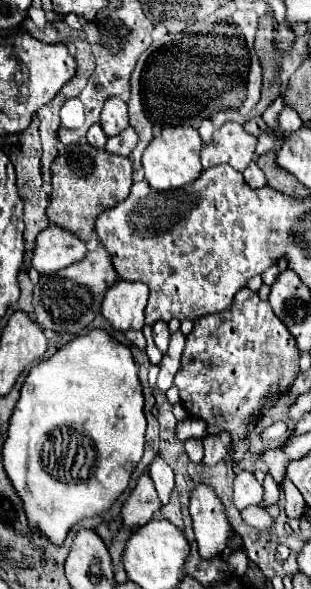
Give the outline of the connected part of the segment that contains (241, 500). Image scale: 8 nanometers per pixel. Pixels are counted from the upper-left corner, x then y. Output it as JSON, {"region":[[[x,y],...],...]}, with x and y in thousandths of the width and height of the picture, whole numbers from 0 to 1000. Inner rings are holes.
{"region":[[[765,801],[752,815],[752,856],[785,866],[791,859],[836,856],[849,846],[849,829],[836,818],[823,818],[810,801]]]}

